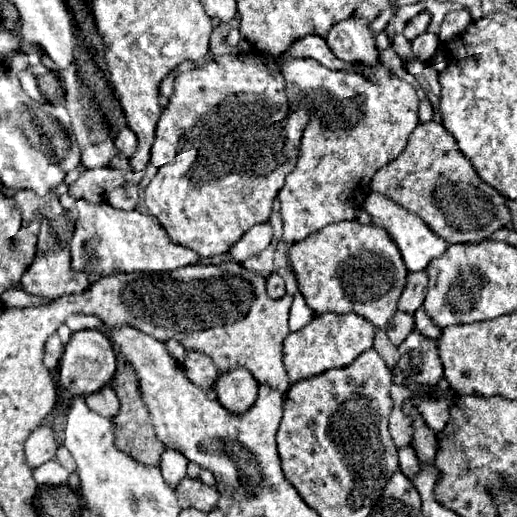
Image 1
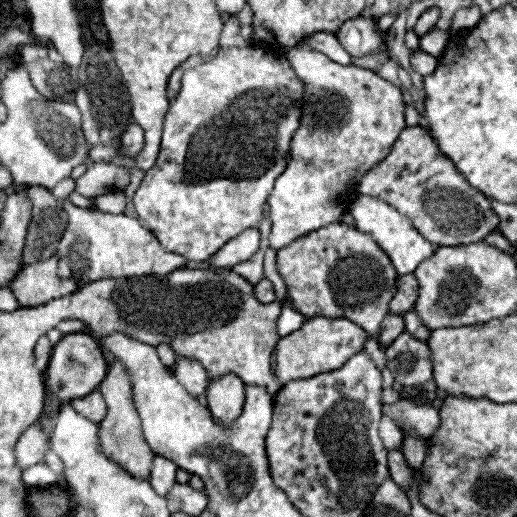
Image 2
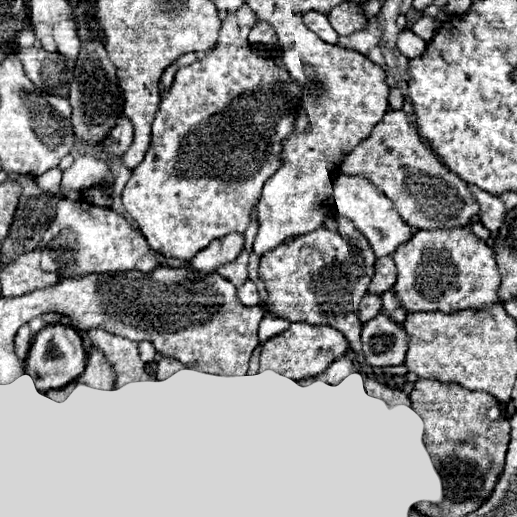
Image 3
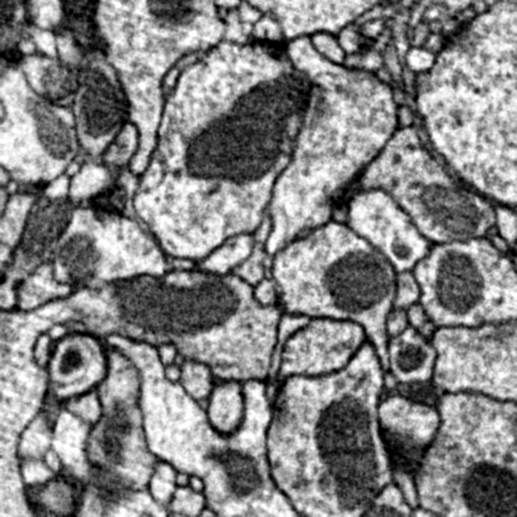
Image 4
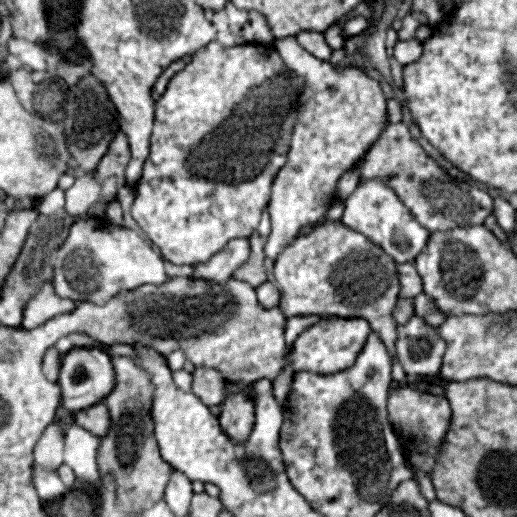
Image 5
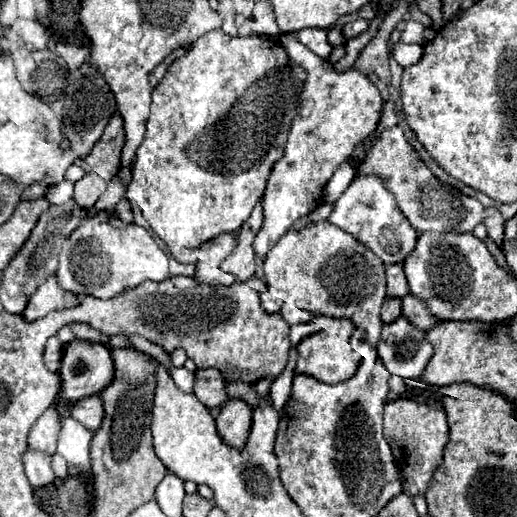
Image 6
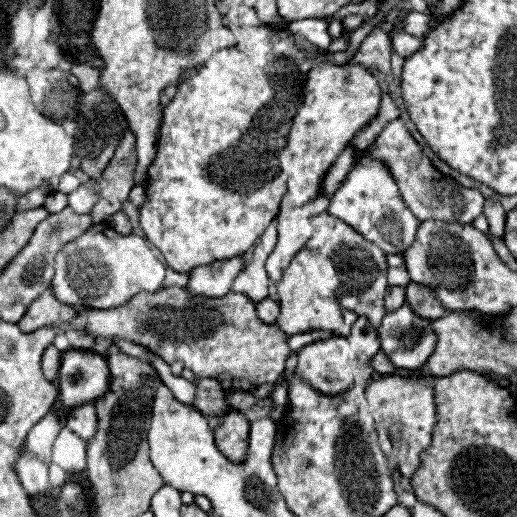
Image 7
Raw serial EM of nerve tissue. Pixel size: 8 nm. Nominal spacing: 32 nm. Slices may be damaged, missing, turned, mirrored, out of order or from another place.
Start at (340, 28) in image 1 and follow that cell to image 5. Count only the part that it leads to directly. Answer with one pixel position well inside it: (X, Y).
(335, 36)

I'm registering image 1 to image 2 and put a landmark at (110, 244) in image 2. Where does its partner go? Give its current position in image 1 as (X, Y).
(121, 240)

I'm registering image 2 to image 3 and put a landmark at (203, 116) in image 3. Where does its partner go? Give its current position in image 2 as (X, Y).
(210, 117)

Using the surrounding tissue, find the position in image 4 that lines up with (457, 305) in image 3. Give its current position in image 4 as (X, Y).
(481, 318)

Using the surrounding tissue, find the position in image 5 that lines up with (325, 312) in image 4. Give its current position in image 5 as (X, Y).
(330, 310)

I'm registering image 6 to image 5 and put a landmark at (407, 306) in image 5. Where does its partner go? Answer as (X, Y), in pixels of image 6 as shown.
(394, 308)

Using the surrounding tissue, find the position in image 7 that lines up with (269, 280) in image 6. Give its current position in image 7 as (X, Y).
(283, 299)

